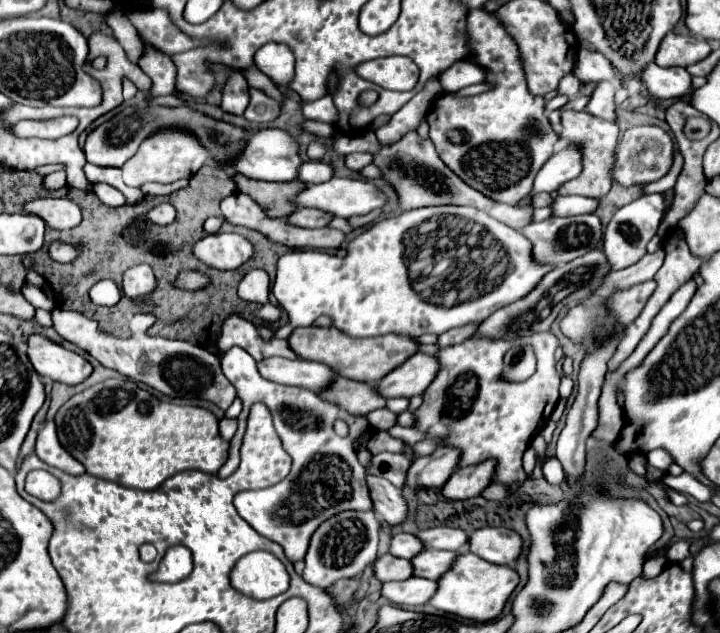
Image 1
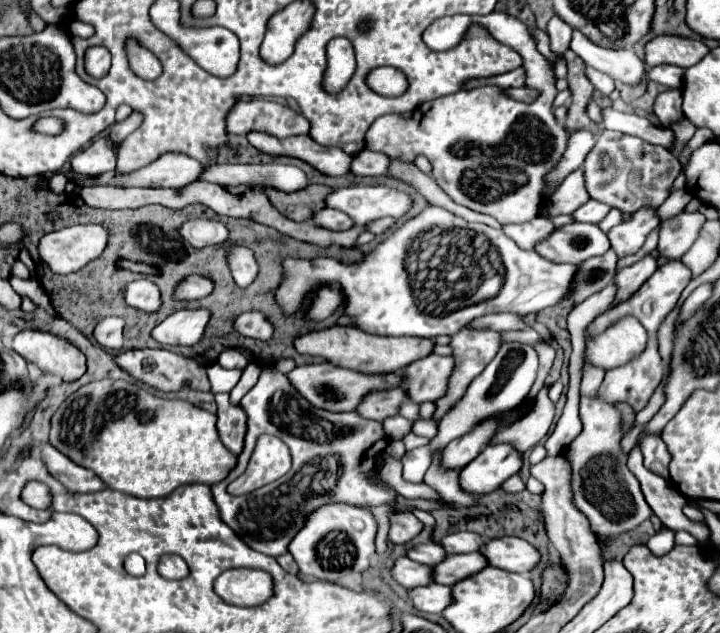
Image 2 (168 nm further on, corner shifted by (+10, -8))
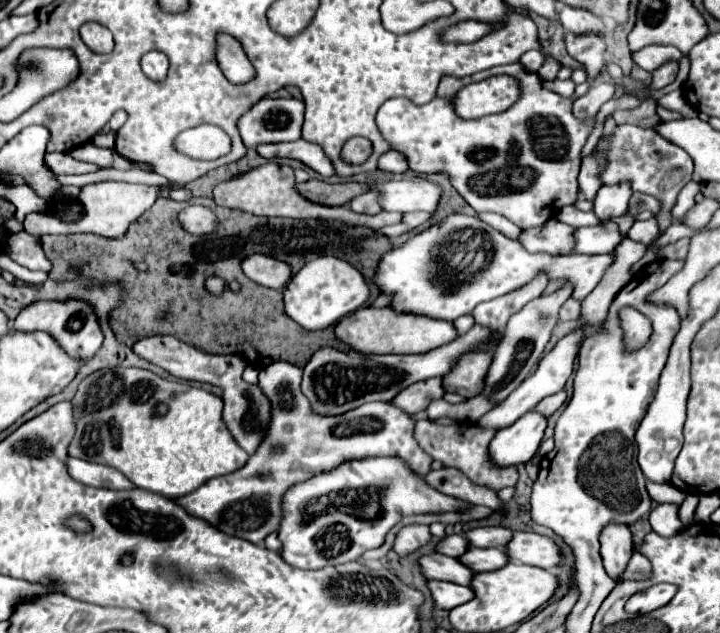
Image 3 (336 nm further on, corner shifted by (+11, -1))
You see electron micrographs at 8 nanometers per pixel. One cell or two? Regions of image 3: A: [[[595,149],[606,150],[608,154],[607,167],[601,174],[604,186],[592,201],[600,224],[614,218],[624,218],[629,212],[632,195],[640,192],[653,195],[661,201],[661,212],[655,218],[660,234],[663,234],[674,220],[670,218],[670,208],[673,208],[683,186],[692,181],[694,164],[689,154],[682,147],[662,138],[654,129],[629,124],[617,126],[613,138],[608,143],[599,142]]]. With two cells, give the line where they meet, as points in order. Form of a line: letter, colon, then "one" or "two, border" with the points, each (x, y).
A: two, border (604, 185), (626, 179), (631, 184), (633, 192)

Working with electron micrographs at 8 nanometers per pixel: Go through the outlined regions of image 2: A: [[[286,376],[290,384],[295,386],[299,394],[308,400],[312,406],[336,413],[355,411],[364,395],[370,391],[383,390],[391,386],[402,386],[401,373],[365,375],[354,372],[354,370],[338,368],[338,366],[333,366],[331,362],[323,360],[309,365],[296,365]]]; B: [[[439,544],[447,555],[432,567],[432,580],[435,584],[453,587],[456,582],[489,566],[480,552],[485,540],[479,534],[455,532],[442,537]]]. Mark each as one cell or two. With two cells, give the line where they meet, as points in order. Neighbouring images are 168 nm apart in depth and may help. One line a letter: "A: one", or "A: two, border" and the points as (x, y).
A: one
B: two, border (479, 551), (463, 553), (447, 555)

